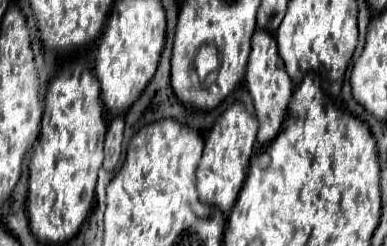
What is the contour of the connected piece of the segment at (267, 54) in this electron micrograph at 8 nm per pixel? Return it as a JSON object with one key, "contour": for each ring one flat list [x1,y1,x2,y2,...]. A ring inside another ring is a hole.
{"contour":[[257,31,253,35,253,45,251,45,251,55,249,55,249,65,245,73,245,83,247,89,253,97,255,105,255,115,259,121,259,131,257,131,257,141,261,145,269,145,273,137,277,137,281,123,285,119,285,109,289,105,289,99,293,95,293,83,285,71,285,65,277,53,277,41,275,35,271,33,261,33]]}

